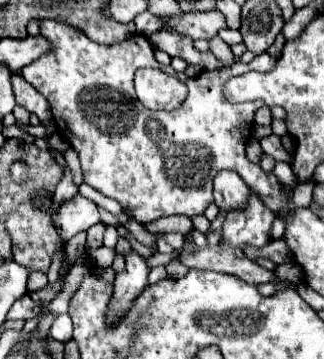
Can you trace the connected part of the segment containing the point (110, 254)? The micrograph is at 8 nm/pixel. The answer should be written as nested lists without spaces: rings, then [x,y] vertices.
[[[100,246],[98,250],[92,252],[92,262],[98,266],[98,268],[110,268],[112,262],[116,258],[116,250],[112,248],[106,248],[106,246]]]

